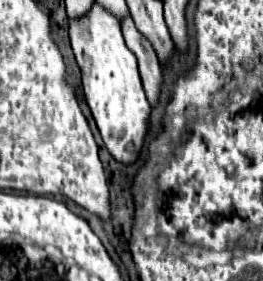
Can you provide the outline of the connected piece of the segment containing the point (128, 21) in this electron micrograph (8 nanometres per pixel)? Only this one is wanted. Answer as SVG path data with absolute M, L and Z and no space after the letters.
M130 16L124 18L124 22L122 22L122 34L124 34L126 46L138 58L138 68L140 68L140 78L142 78L142 84L146 90L146 98L148 98L150 106L156 106L160 100L162 84L164 84L156 52L154 52L152 44L136 30L134 20Z

